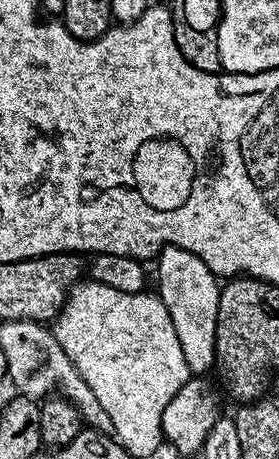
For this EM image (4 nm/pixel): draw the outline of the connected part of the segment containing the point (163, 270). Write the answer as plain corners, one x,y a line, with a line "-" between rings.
165,245
156,258
158,264
158,289
156,296
168,307
172,315
172,327
176,327
176,339
180,339
180,351
184,351
184,363
188,363
191,374
206,375
216,365
216,323
218,322
219,278
192,251
184,251
175,245

